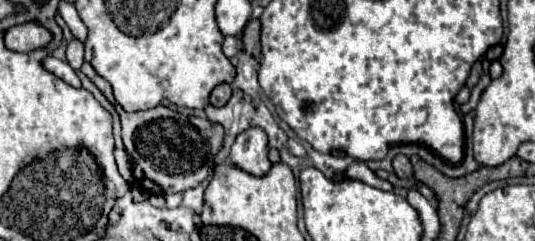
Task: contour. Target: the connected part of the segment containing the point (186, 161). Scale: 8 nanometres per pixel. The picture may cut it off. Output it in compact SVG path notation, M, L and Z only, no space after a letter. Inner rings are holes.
M89 62L81 66L81 70L91 78L91 82L105 94L107 100L115 106L121 116L123 126L123 144L133 162L133 178L135 184L153 194L175 194L195 188L209 176L209 168L213 164L213 156L221 148L223 142L223 126L199 116L185 116L165 106L155 106L143 112L125 112L111 92L111 84L101 78Z

